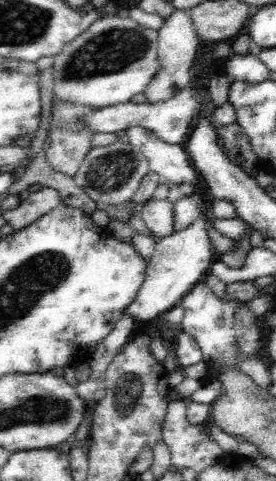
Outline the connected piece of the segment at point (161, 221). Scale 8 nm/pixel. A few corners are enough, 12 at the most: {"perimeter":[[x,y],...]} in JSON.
{"perimeter":[[167,197],[143,202],[141,213],[152,237],[175,233]]}

